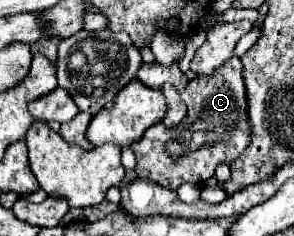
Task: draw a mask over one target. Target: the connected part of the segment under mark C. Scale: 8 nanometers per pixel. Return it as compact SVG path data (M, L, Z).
M231 57L215 75L199 75L189 81L181 99L187 105L187 117L177 127L153 125L137 143L131 145L139 177L151 179L167 189L177 189L183 183L203 185L215 175L217 165L233 163L249 145L249 123L247 123L247 93L241 75L239 57Z

